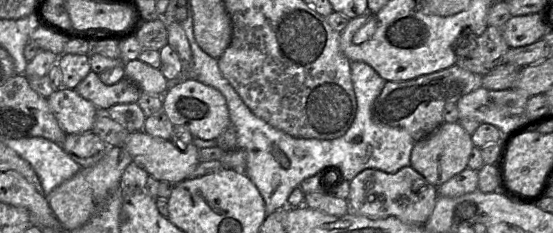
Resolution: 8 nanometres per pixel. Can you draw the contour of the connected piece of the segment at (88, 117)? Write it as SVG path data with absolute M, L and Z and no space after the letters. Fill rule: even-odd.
M61 87L48 98L48 105L66 134L91 131L96 116L100 112L89 100L75 89Z

